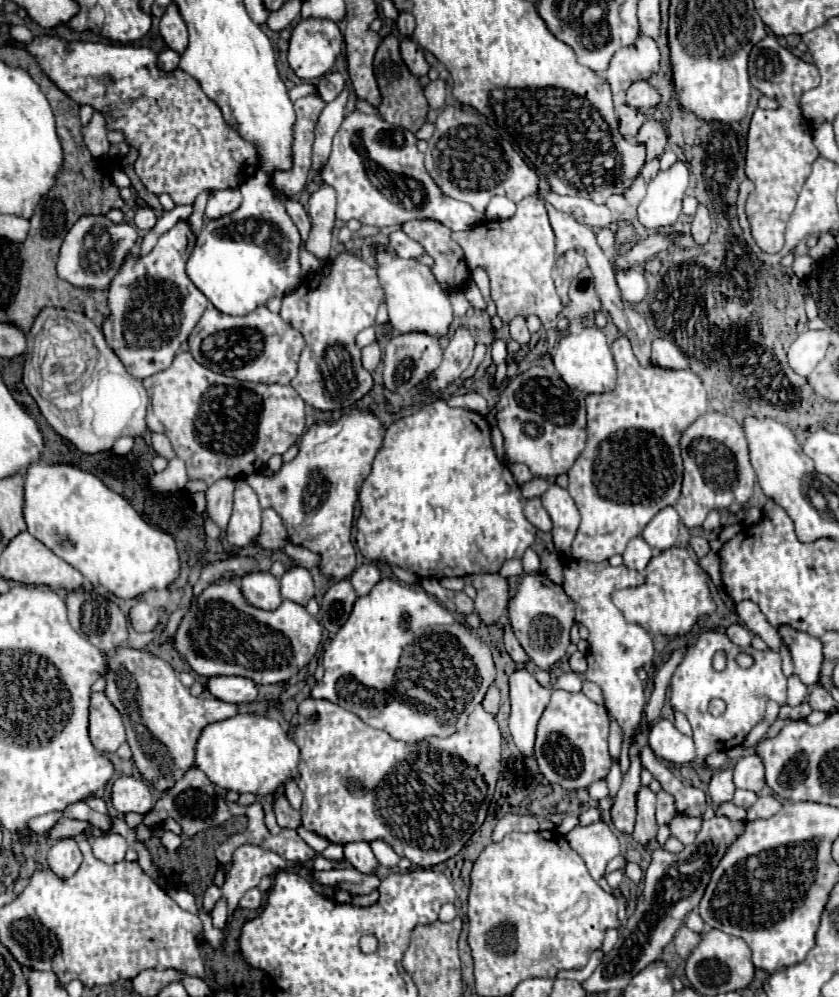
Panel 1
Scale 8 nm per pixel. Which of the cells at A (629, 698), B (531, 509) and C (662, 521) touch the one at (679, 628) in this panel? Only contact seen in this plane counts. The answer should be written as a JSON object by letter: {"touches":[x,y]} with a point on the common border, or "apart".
{"A":{"touches":[621,611]},"B":"apart","C":{"touches":[667,548]}}

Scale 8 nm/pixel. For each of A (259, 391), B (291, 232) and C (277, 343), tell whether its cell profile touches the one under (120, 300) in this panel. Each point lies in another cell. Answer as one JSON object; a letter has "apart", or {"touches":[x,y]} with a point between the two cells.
{"A":{"touches":[164,369]},"B":{"touches":[189,277]},"C":{"touches":[196,323]}}

